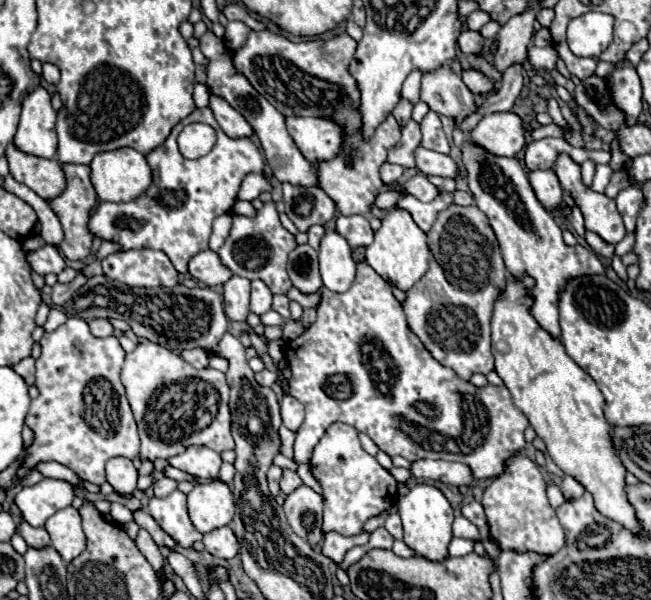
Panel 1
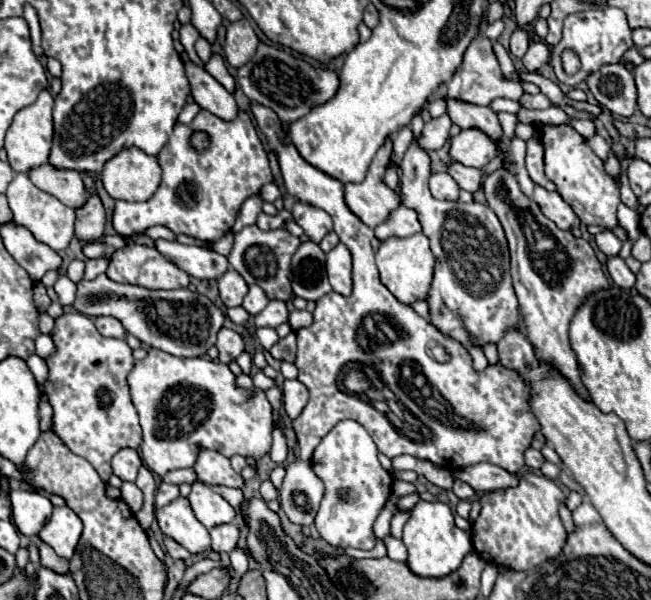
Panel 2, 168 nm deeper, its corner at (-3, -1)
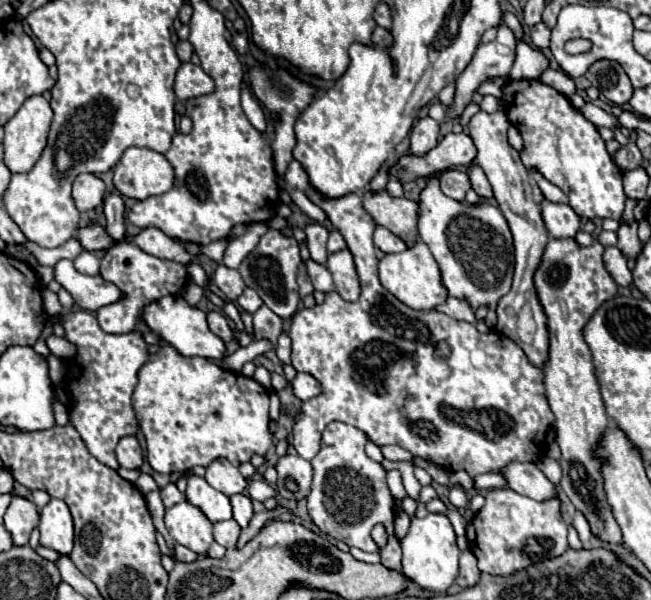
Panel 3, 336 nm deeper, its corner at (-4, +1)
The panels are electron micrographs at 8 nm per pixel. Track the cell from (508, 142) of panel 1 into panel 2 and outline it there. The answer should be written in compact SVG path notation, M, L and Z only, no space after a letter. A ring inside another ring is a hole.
M469 128L461 130L457 136L449 140L449 156L453 162L459 162L463 166L483 168L491 158L495 158L499 152L499 146L489 136L483 136L483 132Z

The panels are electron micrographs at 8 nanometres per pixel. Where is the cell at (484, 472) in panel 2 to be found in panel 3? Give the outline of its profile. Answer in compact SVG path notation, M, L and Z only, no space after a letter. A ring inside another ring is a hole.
M512 462L498 472L506 478L508 488L512 488L522 496L530 496L534 500L546 500L556 494L554 484L548 478L544 478L536 462Z

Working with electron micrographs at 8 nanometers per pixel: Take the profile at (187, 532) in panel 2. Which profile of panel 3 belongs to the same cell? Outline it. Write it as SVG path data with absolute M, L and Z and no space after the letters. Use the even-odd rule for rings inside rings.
M186 500L168 508L164 520L170 536L196 554L206 554L210 544L214 542L212 522L204 516L200 508Z

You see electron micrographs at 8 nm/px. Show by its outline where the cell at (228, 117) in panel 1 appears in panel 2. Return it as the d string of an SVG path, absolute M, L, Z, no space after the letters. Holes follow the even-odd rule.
M187 62L185 70L187 70L191 96L203 110L209 110L211 114L223 120L233 120L237 116L239 108L235 98L209 72L205 72L205 68Z

